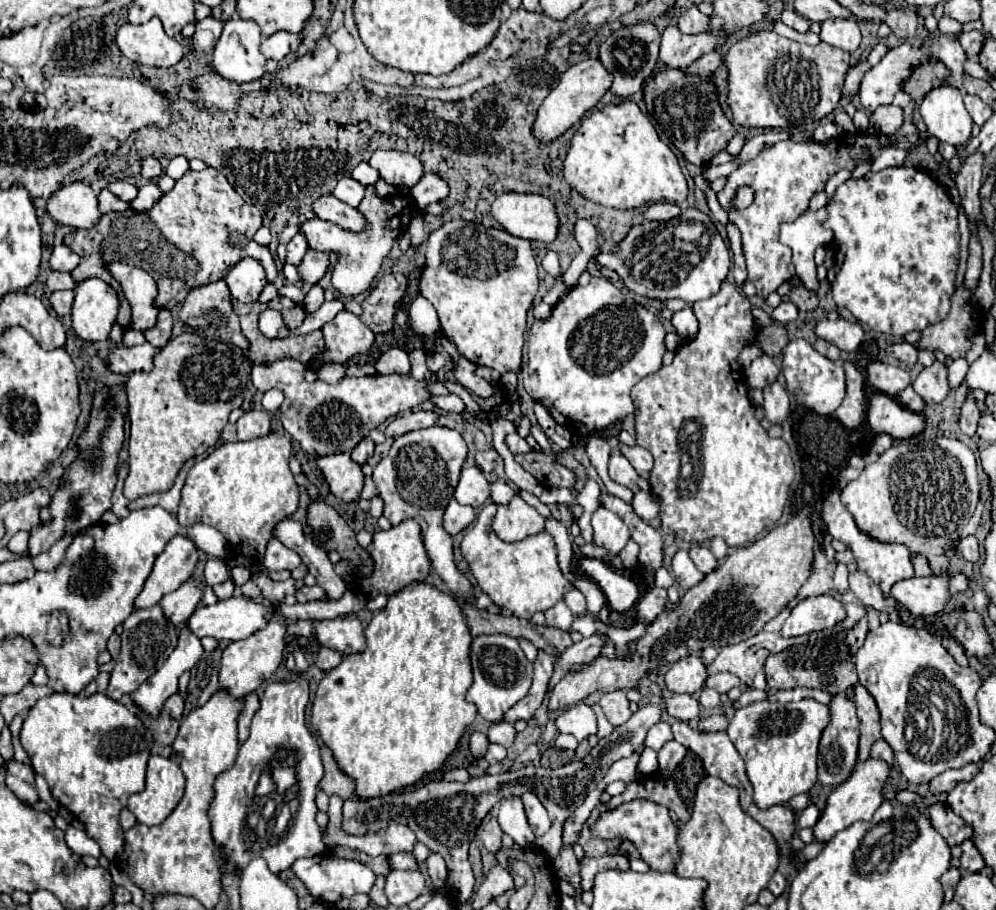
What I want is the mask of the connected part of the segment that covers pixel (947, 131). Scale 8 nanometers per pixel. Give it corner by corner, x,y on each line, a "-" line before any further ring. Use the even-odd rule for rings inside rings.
941,85
931,89
921,107
921,117
927,125
927,131
943,143
961,145
971,137
971,115
963,105
963,95
957,87

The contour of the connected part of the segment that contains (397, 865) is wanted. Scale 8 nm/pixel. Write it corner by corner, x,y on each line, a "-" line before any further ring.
395,853
389,857
391,869
417,869
417,861
411,853

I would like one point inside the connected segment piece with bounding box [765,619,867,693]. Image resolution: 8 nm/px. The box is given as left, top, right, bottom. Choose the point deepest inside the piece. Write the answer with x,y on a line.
801,666

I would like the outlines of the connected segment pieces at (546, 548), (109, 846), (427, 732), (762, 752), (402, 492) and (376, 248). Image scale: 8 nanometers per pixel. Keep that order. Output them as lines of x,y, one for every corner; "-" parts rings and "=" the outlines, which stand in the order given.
489,501
461,541
461,553
469,561
479,587
493,599
493,603
523,619
529,619
535,611
547,611
555,603
563,601
563,595
573,589
573,583
559,569
553,537
547,531
541,531
523,541
501,541
491,529
493,513
495,503
=
53,693
35,703
23,721
21,745
33,761
33,769
41,773
49,785
51,797
77,815
85,827
87,835
97,841
101,853
113,861
123,853
123,829
119,825
119,813
127,805
127,797
145,789
145,769
151,755
153,735
143,727
141,719
123,703
109,699
105,693
95,695
71,695
=
419,581
419,583
413,583
397,593
393,593
387,601
387,605
377,613
373,615
371,623
365,627
365,639
367,639
367,649
361,653
361,655
345,655
341,665
335,667
333,671
325,673
323,681
319,683
319,689
315,693
315,701
313,701
313,717
311,717
311,723
313,727
317,729
317,735
323,739
323,743
333,751
339,767
357,781
357,789
355,789
355,795
361,797
361,799
371,799
371,797
381,797
381,795
387,795
387,793
393,793
397,789
405,789
413,783
417,783
425,773
433,773
437,771
443,761
453,753
453,749
457,747
457,741
459,737
463,735
465,727
471,725
475,721
475,715
477,715
477,709
473,703
467,703
465,701
465,693
467,689
471,687
473,683
473,673
471,673
471,659
469,659
469,651
471,651
471,633
469,633
469,625
467,625
467,619
465,619
465,613
461,609
461,605
457,603
457,599
447,593
447,591
441,591
439,587
435,585
429,585
425,581
=
765,699
739,709
733,715
727,727
727,735
745,761
749,781
755,789
753,799
759,809
789,803
791,797
811,791
811,787
817,783
817,745
829,721
829,707
815,699
801,699
791,703
=
433,425
427,429
417,429
395,437
395,443
385,459
375,467
373,481
385,501
383,515
391,523
401,523
405,519
415,519
421,527
425,551
429,555
433,571
441,577
445,587
465,603
475,605
475,593
469,579
457,569
453,561
453,539
443,529
443,511
453,497
455,485
459,481
461,467
467,459
467,445
459,431
=
367,185
365,199
357,207
357,211
367,221
367,227
359,233
351,233
331,221
321,221
321,219
309,219
301,225
311,249
337,253
337,271
333,271
331,283
345,297
355,297
369,287
373,277
379,273
381,263
387,257
387,253
391,251
393,243
399,239
401,233
405,233
405,229
411,221
411,215
415,211
415,201
411,201
409,193
395,193
389,197
381,197
381,195
377,195
375,185

